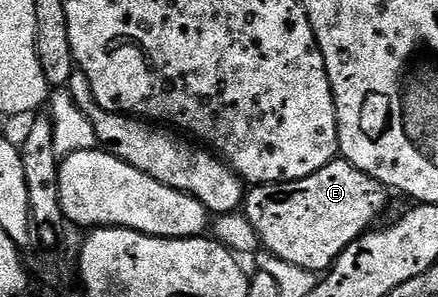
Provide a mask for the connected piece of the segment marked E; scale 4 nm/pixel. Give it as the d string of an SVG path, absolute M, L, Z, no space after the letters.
M334 160L303 180L252 187L245 195L243 213L260 234L261 245L268 253L304 270L325 272L352 242L356 242L376 223L373 221L384 212L389 197L390 191L382 182L367 176L367 172L355 168L350 162Z

